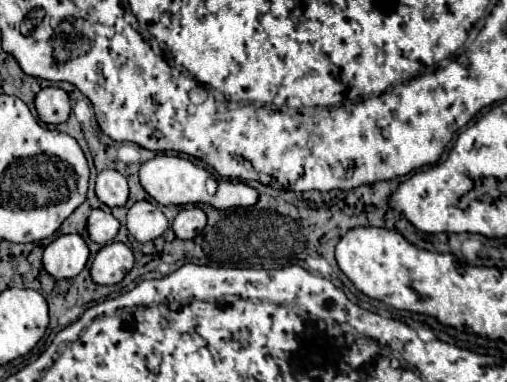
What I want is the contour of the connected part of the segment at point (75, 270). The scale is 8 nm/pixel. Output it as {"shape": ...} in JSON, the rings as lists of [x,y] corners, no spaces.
{"shape":[[[66,234],[52,240],[44,250],[44,270],[54,278],[72,278],[84,270],[88,246],[78,234]]]}

